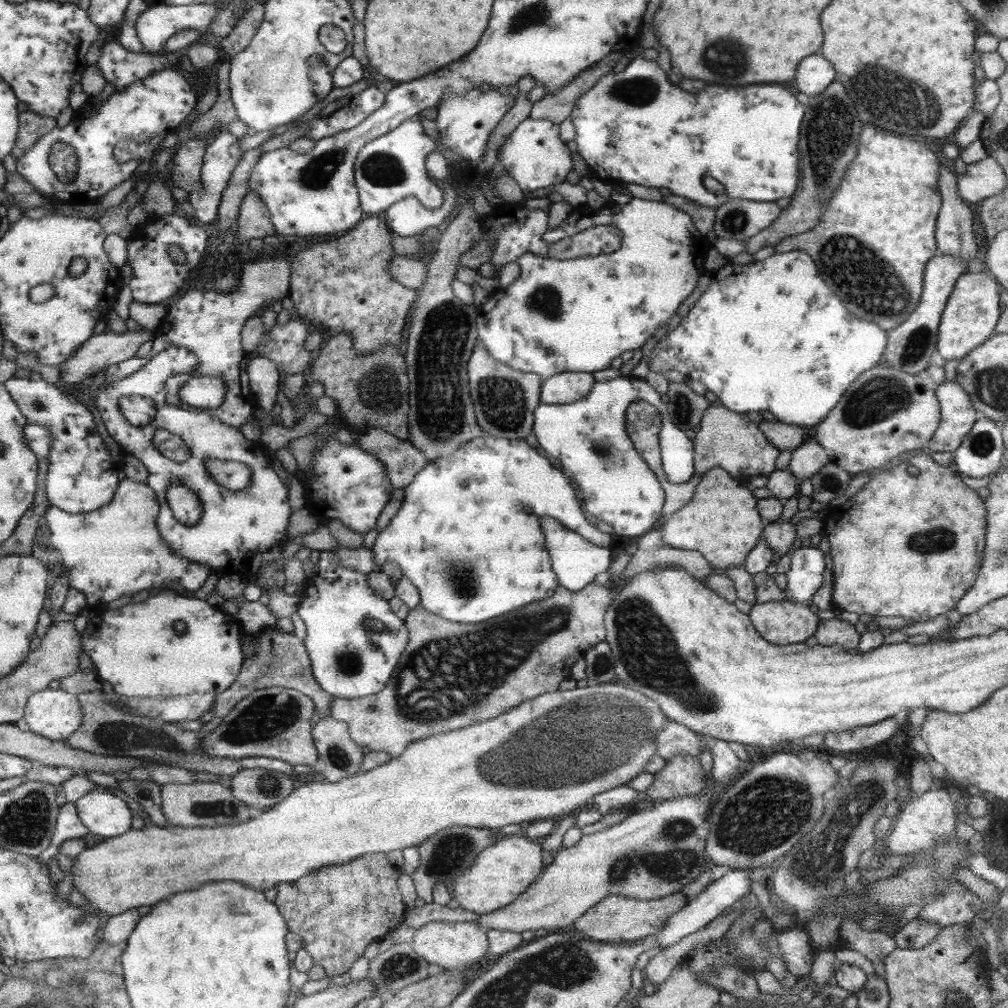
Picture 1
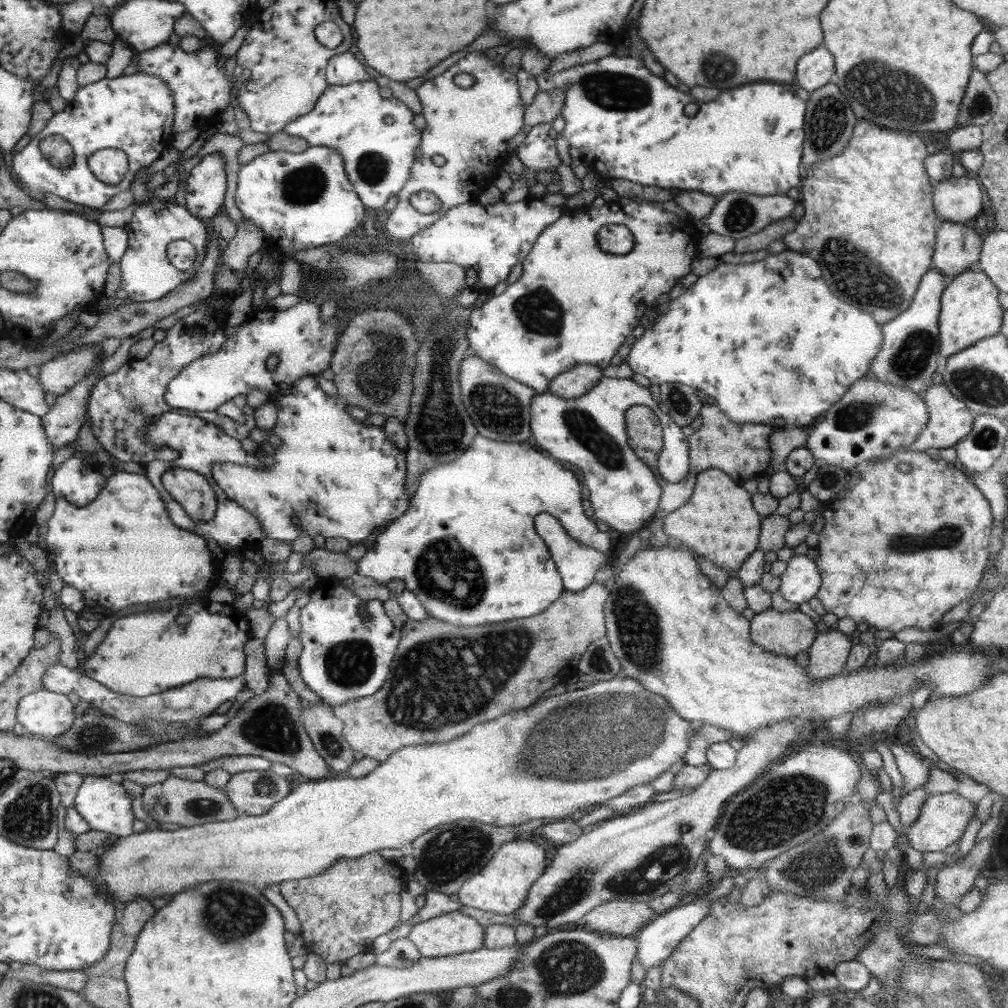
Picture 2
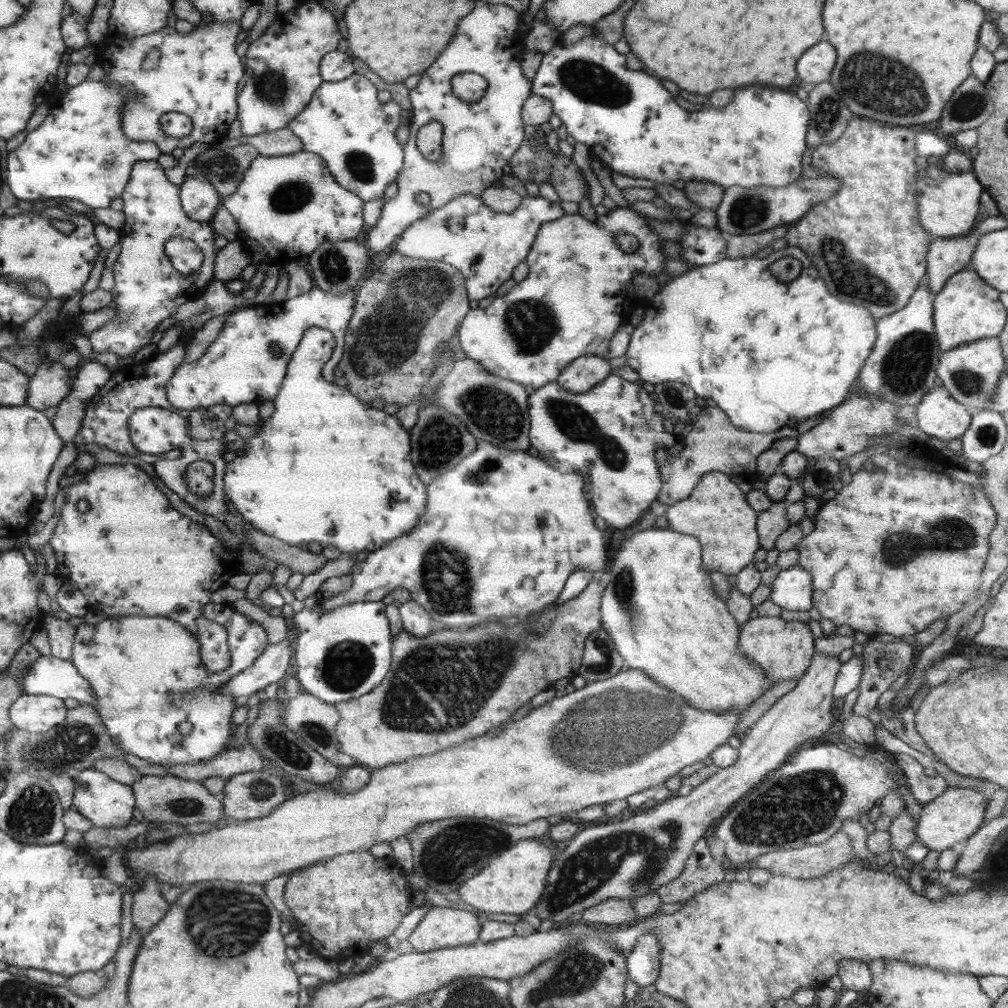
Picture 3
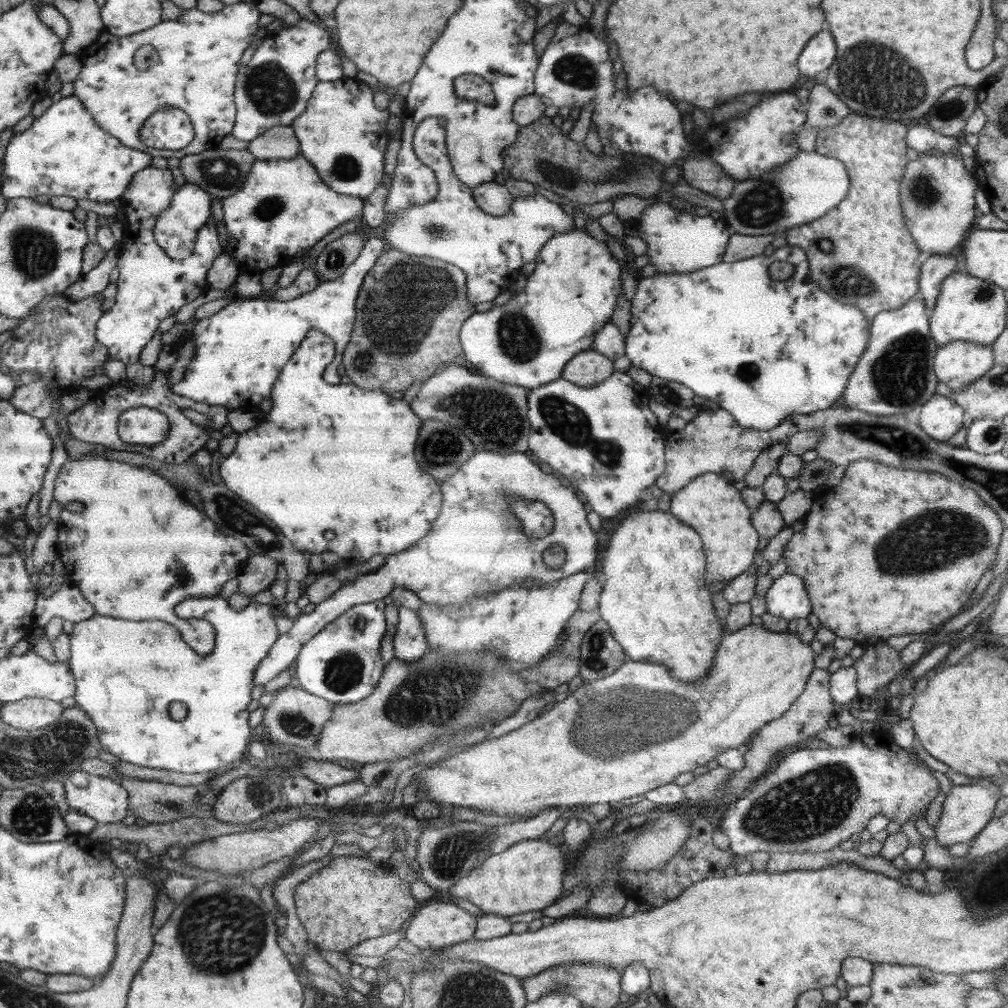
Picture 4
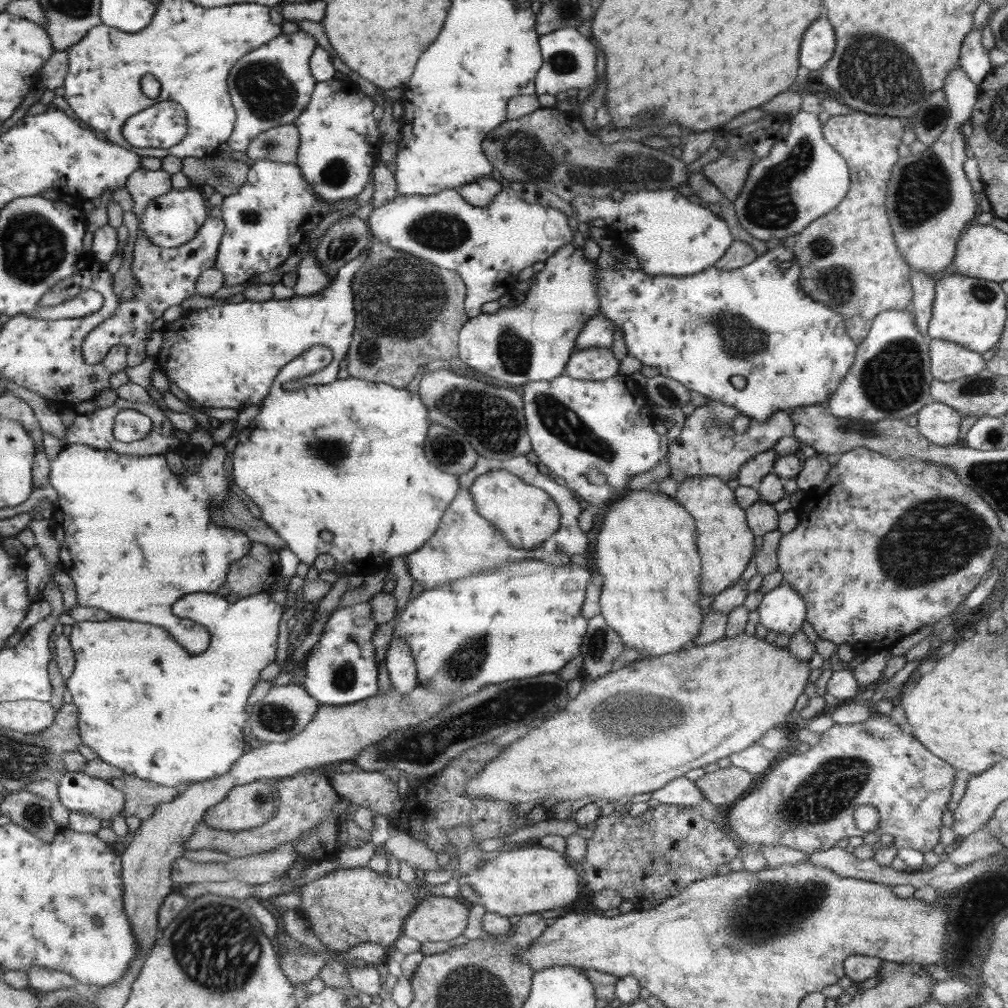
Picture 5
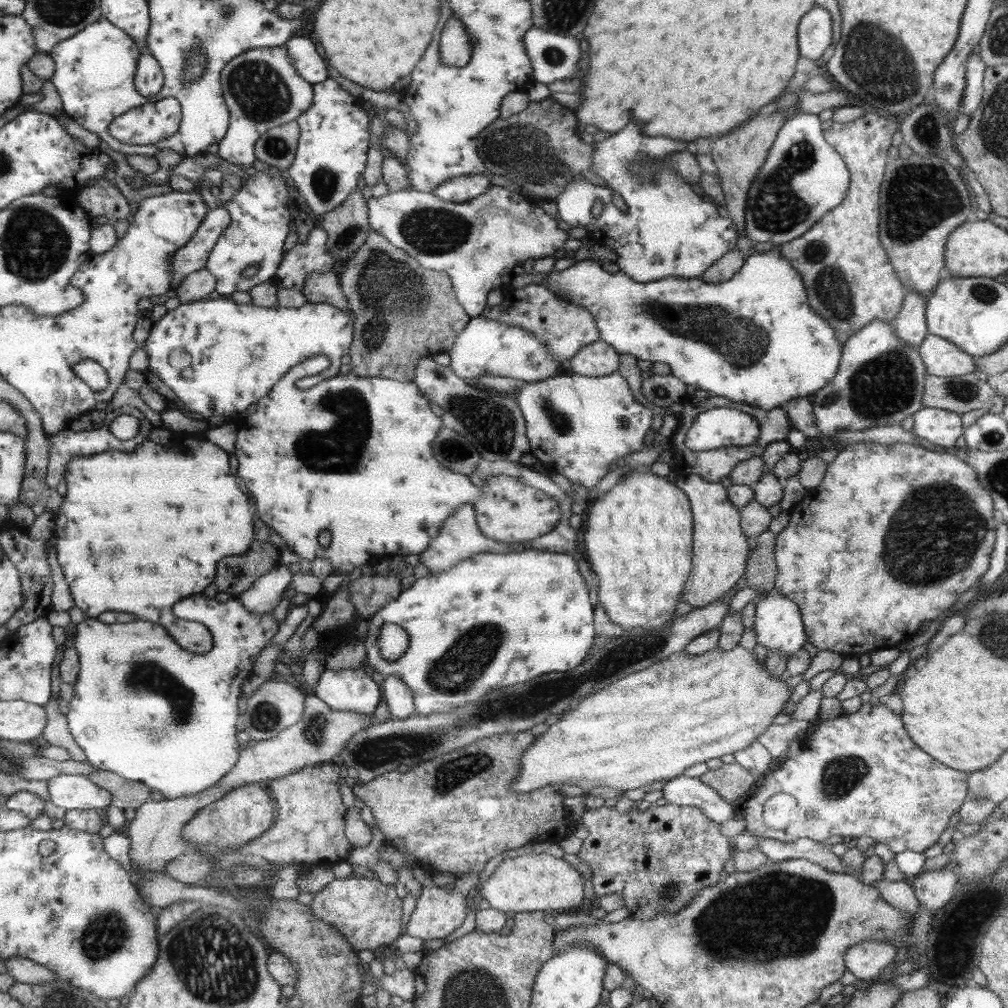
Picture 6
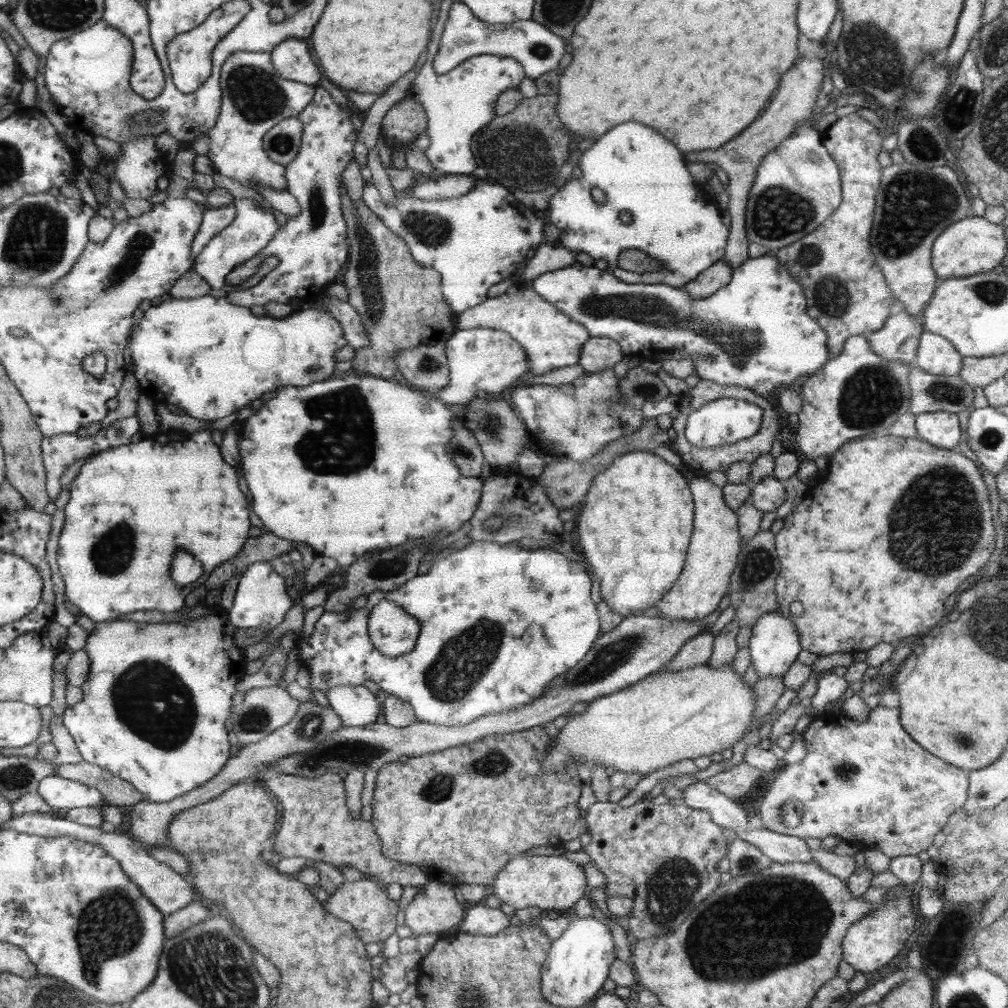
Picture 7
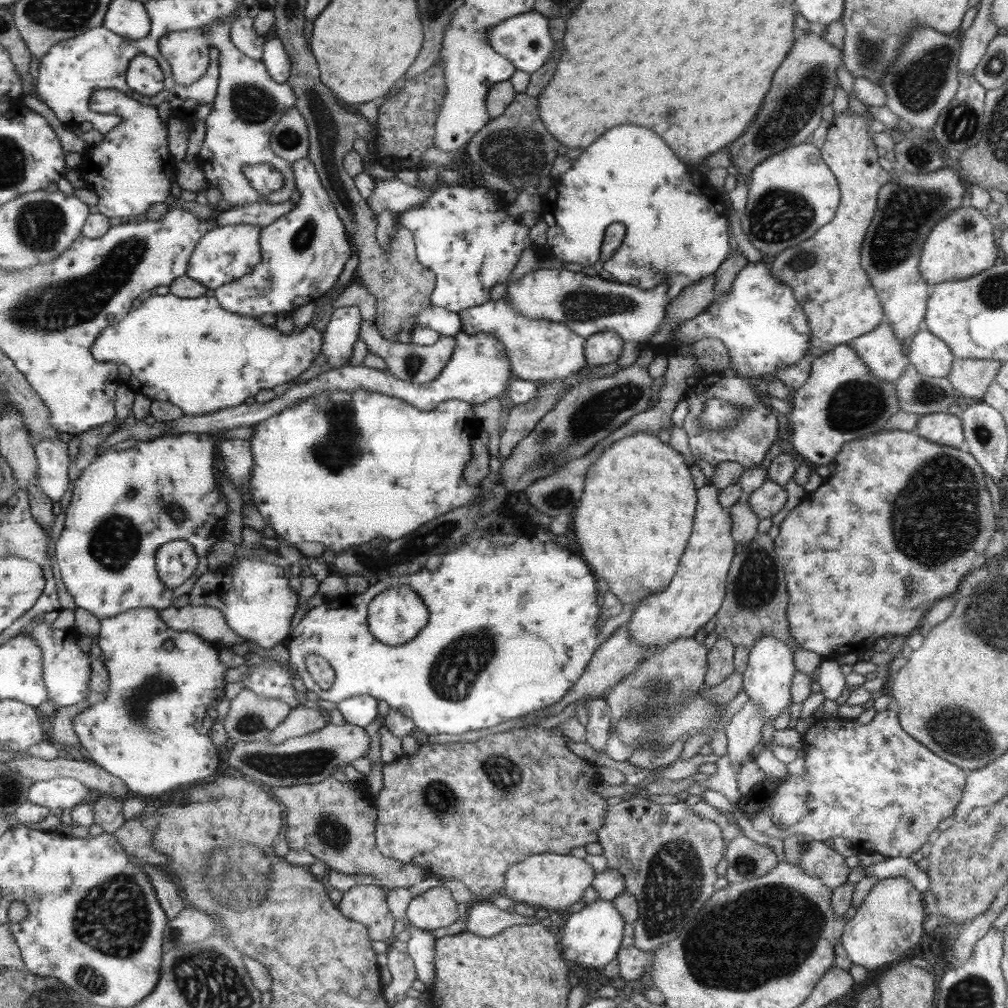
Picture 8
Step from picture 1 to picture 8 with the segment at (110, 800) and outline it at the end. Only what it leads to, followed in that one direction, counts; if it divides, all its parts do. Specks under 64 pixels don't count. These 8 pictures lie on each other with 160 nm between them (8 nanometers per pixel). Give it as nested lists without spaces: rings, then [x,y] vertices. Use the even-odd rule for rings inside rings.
[[[58,777],[33,782],[28,790],[28,802],[46,808],[74,808],[82,805],[89,789],[74,778]]]

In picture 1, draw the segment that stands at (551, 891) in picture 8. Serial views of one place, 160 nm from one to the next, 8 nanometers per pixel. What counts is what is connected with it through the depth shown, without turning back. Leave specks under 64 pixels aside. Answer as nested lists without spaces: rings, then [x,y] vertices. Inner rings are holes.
[[[523,833],[502,836],[478,854],[474,866],[451,882],[451,898],[457,900],[462,908],[479,915],[504,908],[542,875],[548,860],[549,856],[545,855],[538,840]]]

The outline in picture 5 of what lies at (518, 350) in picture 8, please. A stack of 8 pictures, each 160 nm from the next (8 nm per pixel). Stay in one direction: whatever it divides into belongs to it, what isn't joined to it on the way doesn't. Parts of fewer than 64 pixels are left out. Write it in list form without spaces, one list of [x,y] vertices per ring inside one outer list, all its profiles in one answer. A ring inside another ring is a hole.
[[[596,314],[586,321],[578,333],[575,342],[576,350],[592,347],[608,348],[613,345],[615,326],[604,314]]]

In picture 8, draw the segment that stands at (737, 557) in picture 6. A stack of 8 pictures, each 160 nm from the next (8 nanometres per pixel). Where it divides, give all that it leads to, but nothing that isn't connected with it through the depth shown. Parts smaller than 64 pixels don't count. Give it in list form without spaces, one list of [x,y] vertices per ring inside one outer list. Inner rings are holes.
[[[710,482],[704,485],[697,490],[697,505],[695,508],[695,516],[693,519],[693,529],[691,535],[688,539],[688,544],[684,549],[684,554],[682,555],[681,561],[679,562],[676,574],[672,577],[670,584],[666,587],[666,590],[662,592],[657,592],[656,594],[651,594],[646,598],[643,598],[640,602],[635,604],[634,613],[631,616],[631,621],[628,622],[627,627],[631,636],[631,639],[638,643],[639,645],[646,645],[648,648],[659,648],[665,642],[676,640],[677,638],[688,638],[694,637],[696,631],[699,628],[702,628],[719,610],[724,602],[724,597],[726,594],[726,581],[727,576],[735,555],[735,548],[737,547],[738,543],[732,538],[732,520],[730,520],[730,516],[726,510],[724,510],[723,506],[718,502],[718,495],[719,489],[717,489],[714,485]]]

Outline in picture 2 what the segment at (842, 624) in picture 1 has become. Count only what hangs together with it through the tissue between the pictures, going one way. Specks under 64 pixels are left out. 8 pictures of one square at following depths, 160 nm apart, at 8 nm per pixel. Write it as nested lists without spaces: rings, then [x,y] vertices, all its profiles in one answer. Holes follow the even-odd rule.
[[[832,628],[823,633],[817,633],[810,646],[809,663],[806,670],[813,683],[828,680],[845,670],[852,641],[849,636]]]

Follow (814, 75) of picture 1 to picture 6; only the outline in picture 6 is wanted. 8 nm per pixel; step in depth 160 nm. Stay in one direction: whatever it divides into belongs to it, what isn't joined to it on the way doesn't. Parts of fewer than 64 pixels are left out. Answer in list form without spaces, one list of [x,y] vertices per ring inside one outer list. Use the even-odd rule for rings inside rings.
[[[814,6],[810,14],[802,16],[798,26],[800,56],[818,60],[832,43],[832,17],[827,9]]]

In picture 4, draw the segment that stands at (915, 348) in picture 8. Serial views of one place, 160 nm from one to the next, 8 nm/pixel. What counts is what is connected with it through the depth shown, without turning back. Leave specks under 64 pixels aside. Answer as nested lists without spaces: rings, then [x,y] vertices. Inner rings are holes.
[[[952,341],[937,347],[934,372],[937,380],[952,391],[962,391],[995,365],[991,346]]]

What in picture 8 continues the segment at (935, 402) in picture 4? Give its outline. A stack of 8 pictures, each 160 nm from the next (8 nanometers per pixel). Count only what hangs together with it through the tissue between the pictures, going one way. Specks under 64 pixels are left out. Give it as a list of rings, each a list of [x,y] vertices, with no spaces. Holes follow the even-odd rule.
[[[936,412],[921,415],[913,432],[930,442],[968,452],[969,446],[963,435],[962,421],[955,414]]]

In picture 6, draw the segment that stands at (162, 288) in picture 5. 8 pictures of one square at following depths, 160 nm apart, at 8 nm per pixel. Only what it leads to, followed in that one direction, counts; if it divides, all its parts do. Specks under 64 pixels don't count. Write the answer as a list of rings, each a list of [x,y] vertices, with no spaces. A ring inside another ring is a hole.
[[[223,206],[209,209],[190,241],[172,258],[174,274],[170,289],[176,290],[186,276],[204,269],[212,248],[230,222],[232,222],[230,213]]]

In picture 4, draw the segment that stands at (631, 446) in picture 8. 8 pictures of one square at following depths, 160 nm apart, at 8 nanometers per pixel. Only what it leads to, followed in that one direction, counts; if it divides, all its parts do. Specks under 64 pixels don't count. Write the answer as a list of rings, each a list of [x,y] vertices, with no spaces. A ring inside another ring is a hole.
[[[636,509],[620,522],[620,526],[616,528],[616,534],[610,539],[606,556],[603,558],[603,574],[606,576],[606,580],[599,596],[599,613],[601,619],[608,623],[612,636],[623,648],[628,660],[664,665],[674,678],[682,682],[697,682],[697,680],[703,680],[709,674],[714,662],[715,652],[717,652],[720,641],[727,632],[723,629],[723,624],[714,612],[712,594],[708,591],[708,583],[705,578],[705,564],[706,557],[700,535],[693,528],[688,528],[686,524],[682,524],[681,521],[678,521],[678,518],[668,511]]]

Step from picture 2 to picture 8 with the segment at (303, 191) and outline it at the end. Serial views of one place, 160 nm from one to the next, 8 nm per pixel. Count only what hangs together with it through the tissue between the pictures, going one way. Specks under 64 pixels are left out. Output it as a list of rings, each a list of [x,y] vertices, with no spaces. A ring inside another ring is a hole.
[[[231,224],[226,226],[213,226],[206,234],[202,235],[200,241],[194,247],[192,255],[188,260],[185,275],[192,278],[195,282],[206,286],[206,289],[216,290],[220,286],[228,285],[234,280],[248,275],[258,263],[260,263],[260,237],[261,226],[255,224]]]

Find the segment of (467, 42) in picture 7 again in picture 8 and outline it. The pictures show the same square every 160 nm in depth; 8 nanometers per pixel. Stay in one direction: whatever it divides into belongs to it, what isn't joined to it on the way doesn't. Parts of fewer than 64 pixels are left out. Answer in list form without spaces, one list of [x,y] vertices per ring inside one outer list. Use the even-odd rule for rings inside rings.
[[[528,11],[504,22],[499,22],[488,32],[489,45],[502,57],[506,57],[518,70],[532,74],[546,64],[554,50],[554,40],[550,38],[549,19],[538,11]]]

